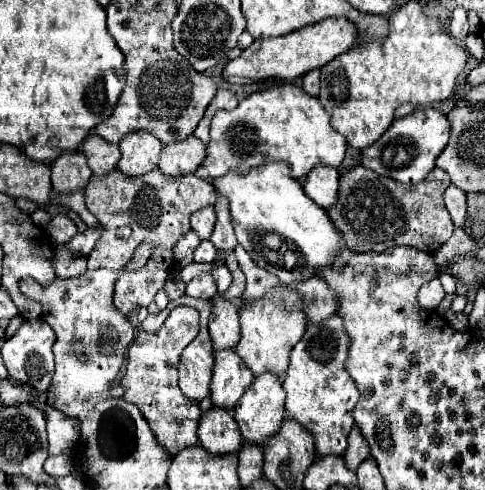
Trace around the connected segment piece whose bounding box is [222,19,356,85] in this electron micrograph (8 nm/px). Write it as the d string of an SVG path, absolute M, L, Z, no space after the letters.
M326 19L316 25L308 25L298 31L292 31L290 35L284 37L256 39L250 47L242 51L238 59L232 59L224 65L222 77L228 83L240 83L240 85L248 85L252 81L264 81L264 79L290 83L306 75L308 71L326 65L340 53L346 53L354 45L354 41L356 41L356 27L352 27L348 19Z

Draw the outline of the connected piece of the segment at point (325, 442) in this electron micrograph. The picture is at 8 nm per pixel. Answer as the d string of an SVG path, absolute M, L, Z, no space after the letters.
M332 315L330 319L324 319L324 323L308 325L304 337L292 349L282 383L286 391L286 415L314 435L318 455L344 455L348 433L354 427L352 409L358 401L358 391L344 369L348 335L344 335L342 325L344 321L340 315Z

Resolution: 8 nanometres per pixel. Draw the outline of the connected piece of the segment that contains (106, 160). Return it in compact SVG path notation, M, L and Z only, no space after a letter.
M96 133L88 135L88 139L82 143L82 151L88 159L92 173L98 177L114 171L118 161L120 161L118 145L112 145L108 141L100 139L100 135L96 135Z

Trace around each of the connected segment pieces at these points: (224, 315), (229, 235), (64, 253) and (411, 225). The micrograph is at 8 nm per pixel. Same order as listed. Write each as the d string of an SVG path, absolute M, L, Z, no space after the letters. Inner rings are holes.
M216 295L212 303L214 303L214 311L208 323L212 347L214 349L234 349L240 341L240 323L238 323L240 315L234 303L222 299L220 295Z
M218 195L218 201L216 201L214 207L216 207L218 219L216 219L216 227L214 227L214 233L212 233L210 241L214 243L216 251L220 253L220 257L216 259L216 263L218 263L218 261L224 261L226 253L234 251L238 243L236 243L236 235L232 231L232 219L228 215L228 201L220 199L220 195Z
M58 245L56 253L54 253L54 267L56 267L56 275L60 279L80 277L86 271L86 259L74 257L68 249L64 249L64 245Z
M356 165L340 177L340 195L336 207L328 209L328 217L342 233L344 243L352 251L386 251L396 245L416 247L420 251L436 253L454 231L450 213L442 201L450 177L442 169L434 169L418 185L404 185L392 177L376 175L374 171ZM350 189L350 209L348 209Z

